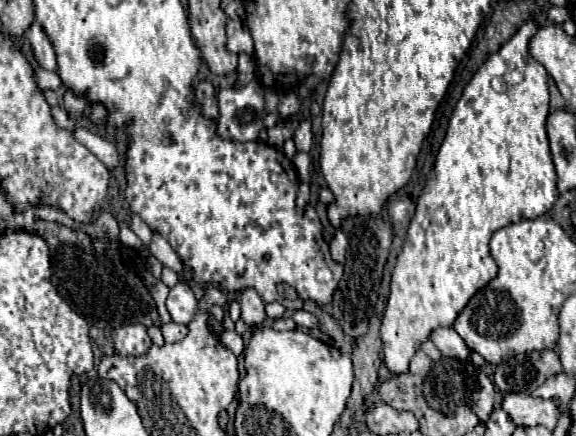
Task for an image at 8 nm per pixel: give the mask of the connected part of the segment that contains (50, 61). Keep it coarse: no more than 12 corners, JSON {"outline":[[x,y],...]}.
{"outline":[[31,24],[25,38],[41,68],[57,70],[55,50],[43,28]]}

